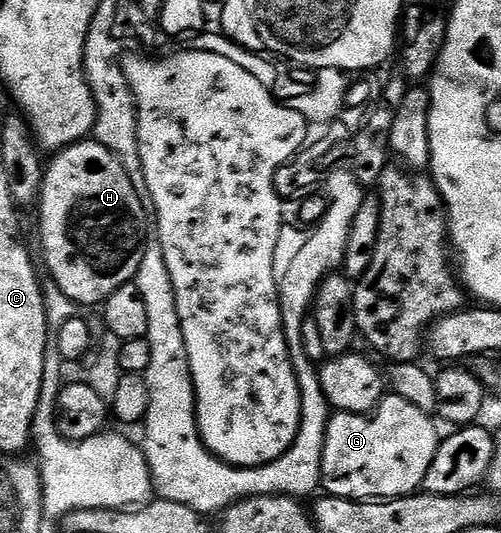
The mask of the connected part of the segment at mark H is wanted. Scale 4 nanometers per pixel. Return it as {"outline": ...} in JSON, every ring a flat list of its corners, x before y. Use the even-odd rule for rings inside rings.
{"outline":[[93,139,77,141,75,145,69,145,67,149,57,150,51,157,54,158,51,161,49,158,42,175,42,192,36,206,36,214,38,213,39,219,42,220,43,239,58,245,58,250,50,249,47,251,46,265,50,268,50,273,54,276,54,281,58,284,59,291,68,300,75,301,78,305,95,305,95,307,98,307,110,298,112,291,131,284,136,274,138,274,140,259,144,259,144,247,146,246,146,234,148,232,146,209,142,206,145,205,144,199,140,195,136,195,136,187,132,187,132,179,128,179,128,171,124,171,120,159,116,159,116,155,112,155,112,151,108,151,108,147,104,147,99,141]]}

